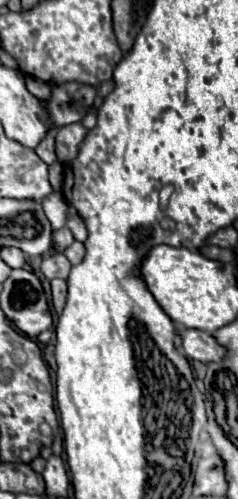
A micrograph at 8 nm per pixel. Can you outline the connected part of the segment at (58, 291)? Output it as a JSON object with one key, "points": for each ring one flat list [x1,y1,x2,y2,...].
{"points":[[51,280,51,290,53,290,53,308,57,314,61,314,61,310,65,308,65,300,67,300,67,282,65,280]]}

